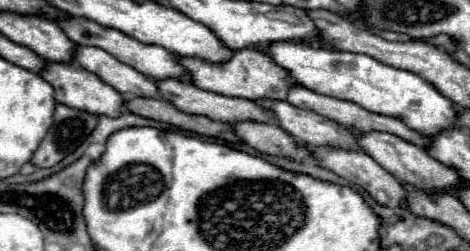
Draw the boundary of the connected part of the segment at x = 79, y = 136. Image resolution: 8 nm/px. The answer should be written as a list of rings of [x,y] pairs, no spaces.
[[[57,105],[53,125],[41,141],[39,149],[35,151],[31,163],[37,167],[53,167],[69,153],[73,153],[89,137],[95,125],[97,115],[67,105]]]

